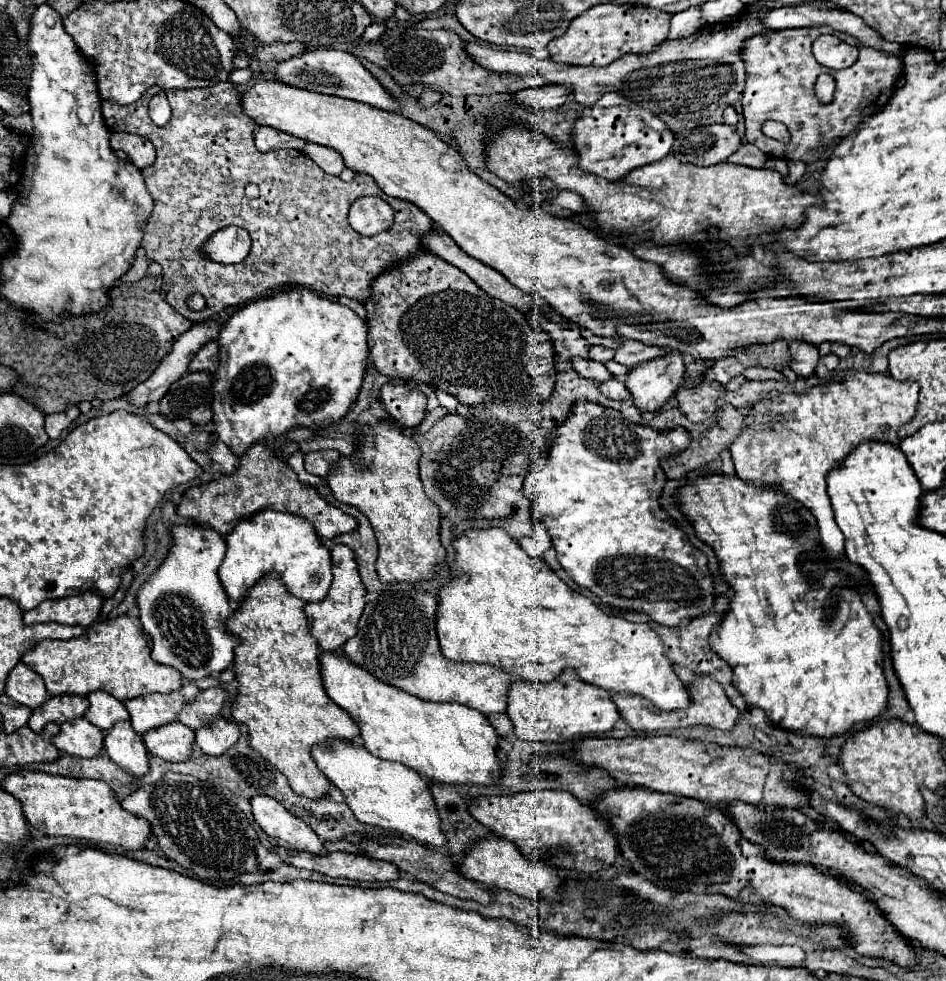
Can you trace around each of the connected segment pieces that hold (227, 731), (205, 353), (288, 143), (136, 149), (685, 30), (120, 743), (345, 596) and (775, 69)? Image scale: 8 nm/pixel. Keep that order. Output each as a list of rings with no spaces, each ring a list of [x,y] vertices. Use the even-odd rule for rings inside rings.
[[[219,717],[195,733],[195,745],[207,755],[221,755],[235,745],[239,735],[239,727],[233,721]]]
[[[211,341],[207,343],[191,361],[189,371],[217,371],[219,367],[219,343]]]
[[[257,125],[253,135],[255,135],[257,149],[263,151],[263,153],[275,151],[275,149],[297,149],[297,151],[301,151],[305,147],[303,139],[297,139],[297,137],[293,137],[289,133],[281,133],[281,131],[271,129],[271,127]]]
[[[111,133],[111,147],[117,151],[123,151],[129,161],[137,167],[137,169],[145,169],[155,161],[155,147],[151,141],[139,137],[139,135],[131,135],[131,133]]]
[[[691,7],[687,11],[675,13],[671,19],[671,31],[669,31],[669,39],[681,39],[687,35],[697,33],[699,29],[703,29],[707,23],[703,23],[703,15],[701,15],[701,7]]]
[[[119,721],[107,731],[103,739],[103,749],[123,771],[135,777],[149,771],[147,749],[141,737],[131,729],[129,721]]]
[[[333,545],[331,557],[333,557],[333,583],[329,587],[327,597],[305,605],[311,635],[317,639],[323,651],[335,651],[343,647],[343,643],[347,643],[347,639],[351,639],[357,633],[357,621],[365,607],[365,587],[357,571],[355,553],[347,545]]]
[[[831,27],[785,29],[785,31],[763,29],[759,35],[753,35],[751,39],[745,39],[745,43],[743,43],[743,63],[747,67],[747,83],[745,83],[745,89],[741,93],[741,103],[743,103],[743,117],[745,117],[745,127],[747,127],[747,141],[757,145],[769,157],[775,157],[775,159],[799,159],[799,161],[805,161],[811,153],[823,153],[831,143],[849,137],[865,117],[879,113],[885,107],[885,103],[891,99],[891,95],[895,91],[895,83],[903,75],[903,61],[897,55],[883,53],[883,51],[873,49],[873,47],[863,47],[863,45],[859,45],[859,41],[855,37],[831,31]],[[823,33],[837,35],[845,43],[857,47],[859,49],[857,63],[851,65],[849,69],[841,69],[841,71],[827,69],[827,67],[819,65],[813,59],[811,45]],[[821,73],[829,73],[837,83],[833,101],[827,103],[827,105],[821,103],[817,99],[817,95],[815,95],[815,81],[817,81],[817,77]],[[765,121],[781,121],[781,123],[785,123],[789,133],[791,133],[791,143],[785,145],[781,141],[775,141],[775,139],[769,139],[767,135],[763,135],[761,127],[763,127]]]

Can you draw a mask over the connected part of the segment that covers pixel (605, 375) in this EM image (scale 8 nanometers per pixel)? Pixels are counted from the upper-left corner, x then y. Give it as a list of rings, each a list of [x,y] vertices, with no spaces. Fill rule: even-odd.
[[[571,359],[571,365],[573,365],[573,369],[575,369],[579,375],[583,375],[585,379],[593,379],[593,381],[597,381],[597,383],[603,383],[603,381],[607,381],[607,379],[613,377],[613,375],[605,369],[605,365],[599,363],[599,361],[591,361],[591,359]]]

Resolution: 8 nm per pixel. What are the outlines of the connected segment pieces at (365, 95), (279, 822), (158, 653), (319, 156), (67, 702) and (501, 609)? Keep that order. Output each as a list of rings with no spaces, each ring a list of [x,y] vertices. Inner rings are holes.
[[[321,47],[311,49],[311,51],[303,53],[303,55],[297,55],[297,57],[291,57],[287,61],[279,63],[277,69],[275,69],[275,79],[279,79],[279,83],[287,83],[289,87],[299,87],[299,89],[307,89],[307,91],[313,91],[313,93],[351,99],[351,101],[373,105],[377,109],[385,109],[385,111],[397,111],[397,101],[361,65],[361,61],[355,59],[347,51],[321,49]]]
[[[257,795],[249,803],[257,825],[271,837],[273,843],[287,849],[309,851],[317,855],[325,851],[323,841],[317,837],[317,833],[299,817],[291,815],[279,801]]]
[[[175,525],[169,529],[169,533],[171,533],[171,551],[167,553],[167,559],[155,573],[149,575],[149,579],[137,591],[139,619],[143,623],[143,629],[153,639],[151,657],[157,663],[175,667],[185,679],[195,681],[227,669],[235,657],[233,649],[239,645],[239,639],[225,631],[225,621],[227,617],[233,615],[233,607],[217,577],[217,569],[225,557],[225,539],[215,529],[197,525],[193,527]]]
[[[307,143],[307,147],[303,149],[303,153],[307,157],[311,157],[329,175],[339,175],[345,169],[345,163],[343,163],[341,155],[335,149],[327,149],[323,145],[311,145],[311,143]]]
[[[59,695],[59,697],[49,697],[47,703],[43,703],[43,707],[33,709],[31,719],[29,719],[29,727],[31,731],[43,731],[43,727],[47,723],[65,723],[69,719],[77,719],[83,717],[83,713],[87,711],[89,701],[87,697],[79,697],[79,695]]]
[[[489,527],[489,529],[469,529],[465,531],[461,537],[453,539],[453,549],[457,553],[455,561],[451,563],[451,569],[457,573],[449,583],[445,583],[439,591],[437,591],[437,613],[435,613],[435,627],[437,627],[437,637],[439,637],[439,643],[441,643],[441,653],[451,659],[451,661],[461,661],[461,663],[487,663],[487,665],[495,665],[503,671],[507,671],[511,677],[517,677],[517,679],[529,679],[529,681],[541,681],[541,683],[547,683],[547,681],[553,681],[557,679],[565,667],[573,667],[577,671],[577,675],[591,683],[591,685],[597,685],[609,693],[615,693],[615,691],[629,691],[629,693],[637,693],[649,701],[653,701],[653,705],[657,709],[663,709],[663,711],[673,711],[673,709],[685,709],[689,705],[689,693],[685,689],[685,685],[681,683],[681,679],[673,673],[673,667],[669,663],[669,659],[665,657],[663,653],[663,643],[659,639],[659,635],[647,625],[647,623],[631,623],[623,617],[617,617],[617,615],[607,615],[605,611],[601,611],[589,597],[573,591],[565,581],[561,581],[545,561],[541,559],[535,559],[531,555],[527,555],[519,543],[515,539],[509,537],[509,533],[501,527]]]

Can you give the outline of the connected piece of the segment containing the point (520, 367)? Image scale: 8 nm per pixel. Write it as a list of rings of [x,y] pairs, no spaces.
[[[419,251],[375,277],[371,297],[363,305],[367,309],[371,359],[383,375],[429,383],[455,395],[467,407],[495,399],[511,401],[527,389],[535,389],[541,399],[547,399],[555,387],[555,375],[543,375],[555,373],[555,355],[549,339],[545,337],[545,343],[537,343],[541,339],[539,329],[529,331],[525,313],[489,297],[461,269],[435,257],[431,251]]]

